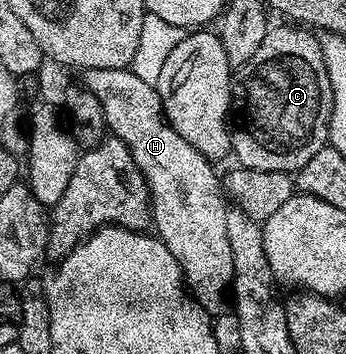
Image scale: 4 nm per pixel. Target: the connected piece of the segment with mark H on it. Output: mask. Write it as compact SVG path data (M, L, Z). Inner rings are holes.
M129 67L120 69L88 69L84 72L84 86L88 88L104 105L104 117L109 134L115 139L124 141L132 153L132 161L140 169L144 181L150 190L150 214L152 227L157 238L176 257L176 261L182 270L182 278L186 280L186 286L195 301L209 313L211 317L218 317L222 310L228 307L228 292L234 282L234 270L232 269L232 249L228 245L228 221L226 209L227 196L220 184L220 175L214 172L215 164L206 159L172 125L166 120L166 114L162 108L162 102L158 96L155 84L148 81L140 81L136 73Z

